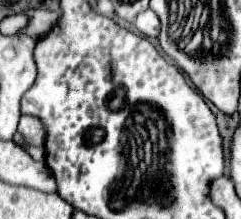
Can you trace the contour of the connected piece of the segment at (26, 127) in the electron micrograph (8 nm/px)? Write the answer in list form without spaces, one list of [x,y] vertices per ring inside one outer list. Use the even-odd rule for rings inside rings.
[[[21,117],[21,121],[19,121],[19,131],[25,135],[25,139],[33,139],[33,143],[41,143],[41,145],[45,143],[41,125],[39,125],[37,119],[33,119],[33,117]]]

